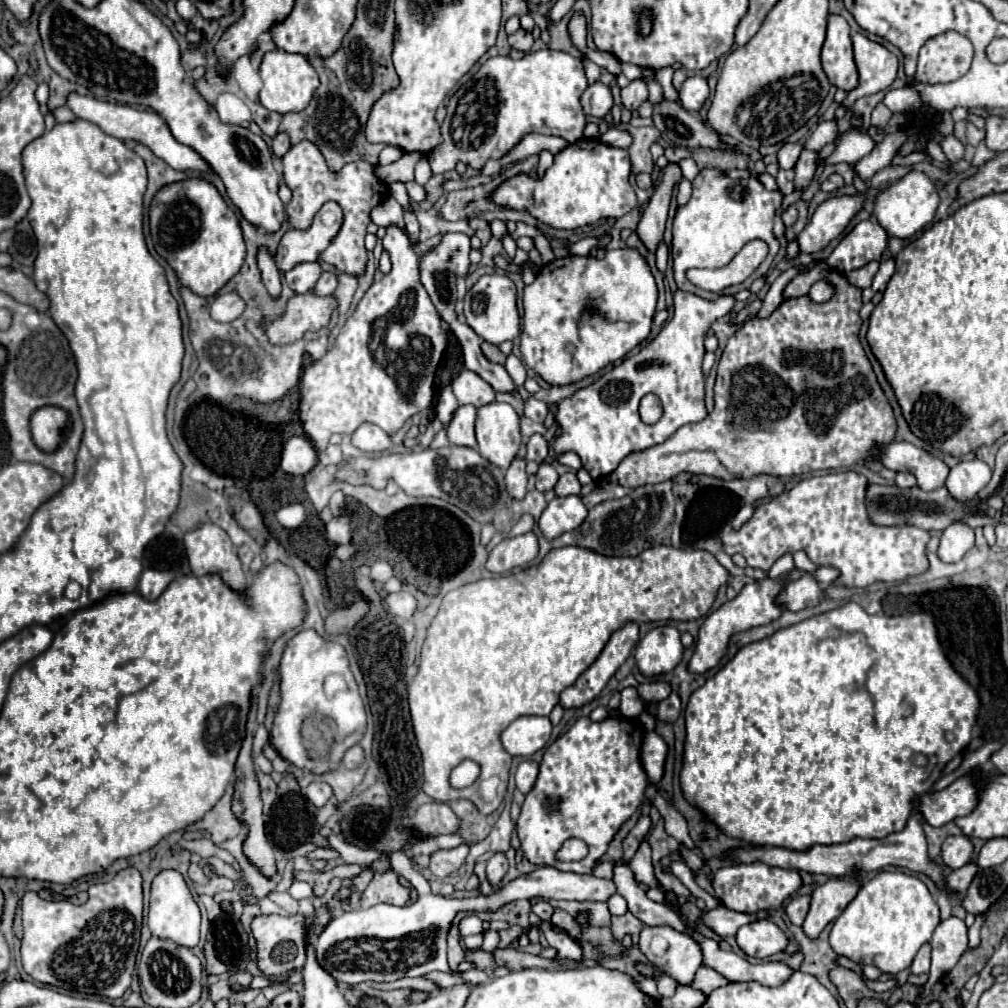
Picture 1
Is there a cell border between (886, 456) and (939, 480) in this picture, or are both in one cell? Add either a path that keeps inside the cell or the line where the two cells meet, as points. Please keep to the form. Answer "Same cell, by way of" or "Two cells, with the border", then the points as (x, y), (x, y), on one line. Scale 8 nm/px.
Same cell, by way of (915, 463)

